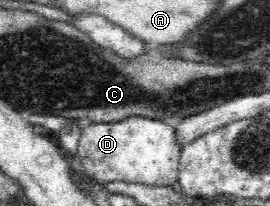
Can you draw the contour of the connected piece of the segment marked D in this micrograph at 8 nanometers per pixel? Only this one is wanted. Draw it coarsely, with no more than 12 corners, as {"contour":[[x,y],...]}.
{"contour":[[173,123],[85,124],[77,155],[99,184],[171,187]]}

